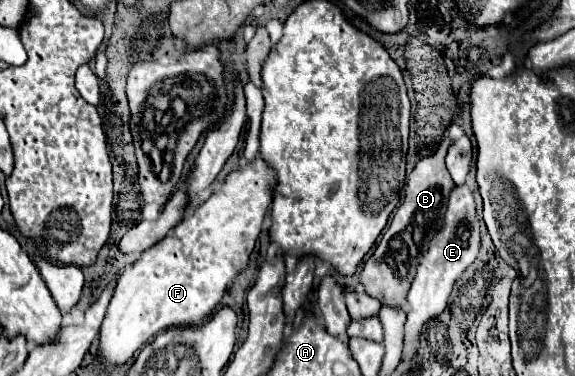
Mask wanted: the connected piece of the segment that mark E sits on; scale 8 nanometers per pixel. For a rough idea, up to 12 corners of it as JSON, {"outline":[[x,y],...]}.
{"outline":[[454,185],[444,227],[408,291],[402,359],[448,303],[480,251],[468,185]]}

